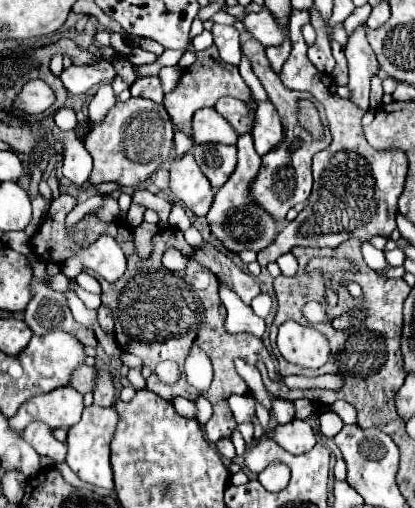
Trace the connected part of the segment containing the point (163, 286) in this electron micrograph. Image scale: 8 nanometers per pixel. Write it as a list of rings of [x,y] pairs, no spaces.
[[[87,217],[77,225],[77,229],[83,229],[85,235],[103,235],[103,233],[117,235],[117,243],[125,251],[125,257],[127,257],[125,275],[113,283],[103,281],[103,285],[101,285],[101,289],[103,289],[101,299],[105,305],[109,305],[113,309],[115,335],[117,335],[119,347],[123,351],[141,357],[143,365],[147,365],[151,371],[155,371],[155,365],[159,361],[165,361],[165,359],[173,359],[183,367],[191,345],[201,347],[201,351],[205,351],[207,357],[211,359],[213,381],[211,381],[211,387],[203,393],[193,389],[185,379],[181,379],[173,387],[165,387],[163,383],[159,383],[157,375],[151,375],[147,379],[147,389],[159,393],[165,399],[173,399],[173,397],[187,397],[189,401],[195,401],[197,397],[209,399],[209,403],[213,405],[213,415],[205,427],[205,433],[207,433],[207,439],[211,443],[219,441],[225,435],[231,435],[235,429],[235,419],[233,419],[233,413],[227,405],[227,399],[235,393],[247,395],[247,391],[249,391],[247,383],[243,381],[243,377],[235,369],[235,359],[243,359],[249,365],[263,361],[269,369],[269,377],[273,381],[284,383],[291,389],[317,387],[339,390],[344,385],[344,379],[339,374],[325,374],[319,377],[291,375],[285,378],[277,375],[277,371],[273,367],[273,359],[271,359],[269,351],[263,347],[261,339],[257,339],[251,333],[235,333],[235,335],[227,333],[225,331],[225,317],[227,315],[225,315],[225,307],[219,299],[217,277],[211,271],[207,271],[205,267],[201,267],[199,263],[195,263],[193,259],[187,263],[185,271],[179,271],[179,273],[165,269],[161,263],[161,257],[169,247],[183,247],[183,251],[185,251],[187,241],[179,229],[171,227],[171,229],[159,231],[155,235],[155,251],[145,261],[139,259],[133,251],[133,229],[119,219],[113,223],[105,223],[97,217]]]

